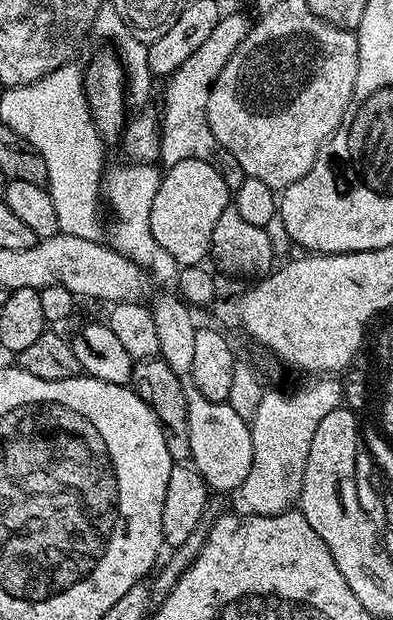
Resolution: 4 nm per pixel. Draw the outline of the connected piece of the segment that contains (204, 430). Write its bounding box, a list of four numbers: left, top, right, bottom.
[184,379,254,492]

